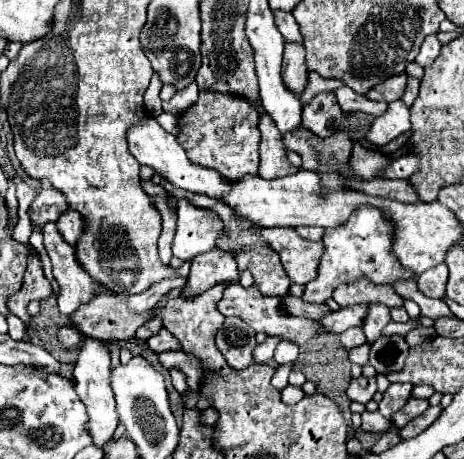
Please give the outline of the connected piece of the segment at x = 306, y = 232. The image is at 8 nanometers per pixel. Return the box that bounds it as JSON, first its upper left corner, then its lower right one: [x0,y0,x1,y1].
[295,227,325,241]

